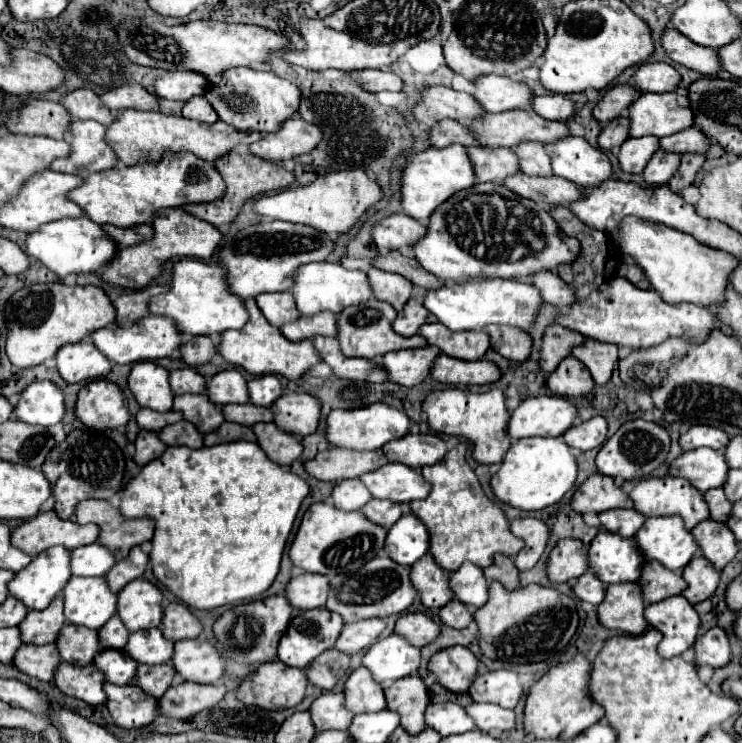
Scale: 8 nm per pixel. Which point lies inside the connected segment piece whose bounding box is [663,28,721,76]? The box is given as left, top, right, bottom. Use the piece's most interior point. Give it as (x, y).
(704, 60)

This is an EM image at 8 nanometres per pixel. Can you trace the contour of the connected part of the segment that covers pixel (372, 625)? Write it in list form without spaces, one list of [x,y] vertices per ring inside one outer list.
[[[379,618],[347,624],[335,642],[335,650],[343,654],[355,654],[355,652],[367,650],[379,638],[383,628],[385,628],[385,620],[379,620]]]

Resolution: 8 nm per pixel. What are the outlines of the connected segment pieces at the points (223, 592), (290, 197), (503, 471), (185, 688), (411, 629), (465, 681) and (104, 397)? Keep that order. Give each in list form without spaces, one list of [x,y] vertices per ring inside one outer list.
[[[239,440],[239,442],[229,442],[229,444],[217,444],[217,446],[209,447],[203,446],[195,450],[187,448],[187,446],[169,446],[159,458],[155,458],[149,464],[145,464],[141,468],[141,472],[123,488],[119,512],[125,518],[151,518],[155,522],[155,534],[151,538],[153,548],[151,548],[151,554],[149,554],[149,560],[151,560],[155,578],[169,592],[173,592],[179,600],[183,600],[187,606],[197,608],[197,610],[213,610],[213,608],[219,608],[219,606],[225,606],[225,604],[239,604],[239,602],[253,600],[253,598],[257,598],[259,594],[263,594],[271,586],[271,582],[275,580],[275,576],[279,572],[281,554],[283,554],[287,536],[289,536],[289,532],[293,528],[297,510],[299,510],[299,506],[301,506],[301,502],[303,502],[303,498],[307,494],[309,494],[309,486],[299,476],[295,476],[293,472],[289,472],[289,468],[271,462],[265,456],[265,452],[255,442]]]
[[[343,170],[343,172],[331,172],[321,178],[317,178],[309,186],[299,188],[287,188],[277,194],[261,196],[255,202],[255,212],[271,218],[271,220],[285,220],[295,224],[307,224],[313,226],[325,234],[343,234],[349,232],[355,222],[381,200],[383,192],[379,184],[363,170]]]
[[[523,438],[511,444],[501,468],[491,476],[491,490],[495,498],[519,510],[543,510],[563,498],[577,478],[577,462],[563,438]]]
[[[183,682],[177,686],[171,686],[163,698],[159,698],[159,710],[163,710],[163,716],[177,718],[177,720],[189,720],[201,710],[213,708],[221,698],[225,696],[225,686],[221,684],[193,684]]]
[[[415,612],[415,614],[403,614],[395,622],[395,634],[401,638],[407,638],[413,646],[423,648],[425,644],[433,642],[439,636],[439,626],[425,614]]]
[[[451,646],[439,650],[427,664],[429,672],[435,674],[437,682],[451,692],[467,692],[477,676],[477,666],[479,660],[465,646]]]
[[[95,380],[79,390],[75,418],[93,430],[115,430],[127,424],[129,410],[117,384]]]

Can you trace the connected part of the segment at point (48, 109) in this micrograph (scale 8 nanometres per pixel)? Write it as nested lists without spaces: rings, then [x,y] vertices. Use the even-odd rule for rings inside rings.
[[[27,100],[19,118],[7,122],[7,128],[15,134],[27,136],[51,136],[63,140],[71,126],[71,114],[59,102]]]

